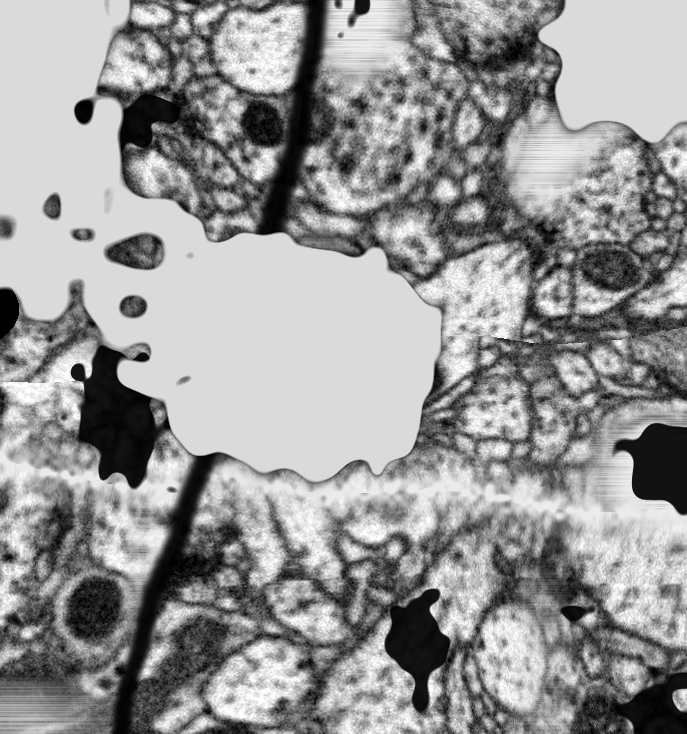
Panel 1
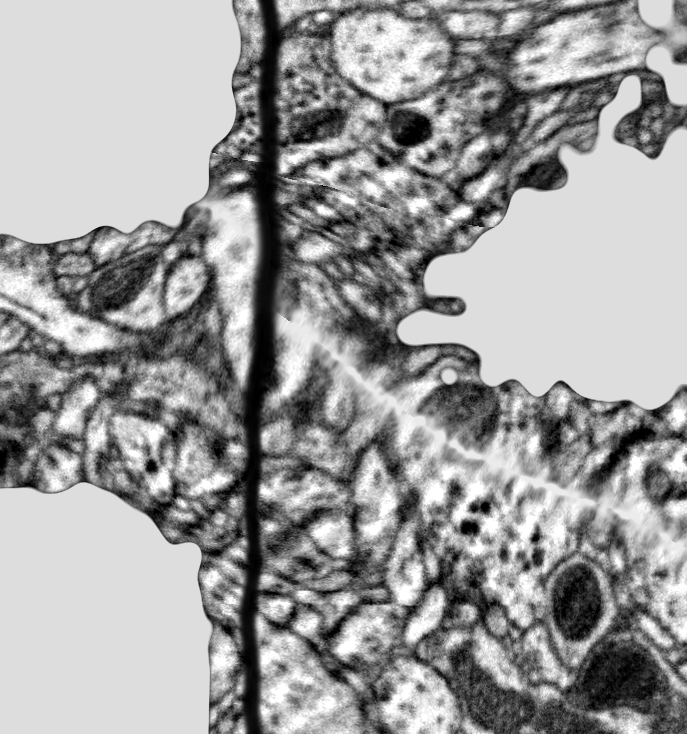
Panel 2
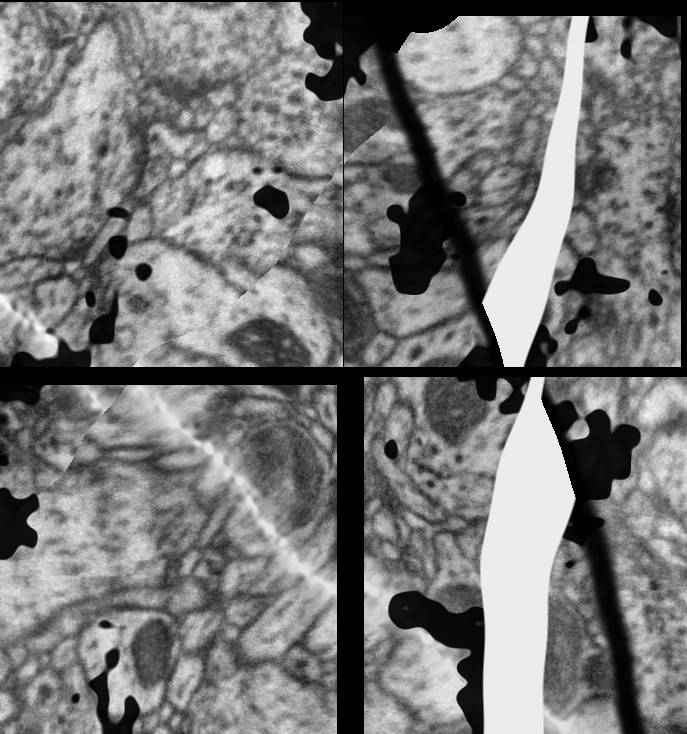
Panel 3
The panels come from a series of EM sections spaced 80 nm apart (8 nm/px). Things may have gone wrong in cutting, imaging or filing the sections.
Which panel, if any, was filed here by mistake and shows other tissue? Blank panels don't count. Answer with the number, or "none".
none

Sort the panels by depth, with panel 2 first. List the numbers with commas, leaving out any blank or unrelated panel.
2, 1, 3

